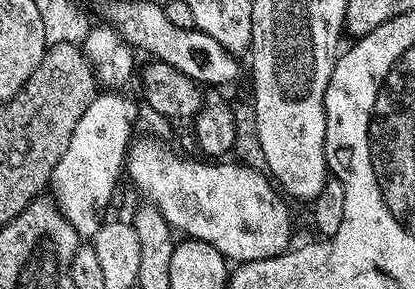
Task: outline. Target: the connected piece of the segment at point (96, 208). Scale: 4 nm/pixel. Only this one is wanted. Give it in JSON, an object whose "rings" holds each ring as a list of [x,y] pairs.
{"rings":[[[95,94],[88,109],[84,109],[84,117],[80,117],[76,124],[76,133],[72,133],[72,141],[68,141],[68,149],[64,149],[48,184],[58,212],[82,237],[92,237],[102,228],[107,218],[106,210],[118,187],[118,178],[124,175],[124,164],[132,142],[130,126],[134,123],[134,111],[125,94],[112,94],[116,95]]]}

